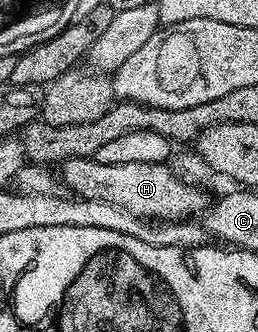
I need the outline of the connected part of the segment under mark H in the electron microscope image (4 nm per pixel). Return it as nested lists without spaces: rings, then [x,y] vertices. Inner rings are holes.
[[[70,158],[61,163],[61,185],[66,185],[71,195],[88,200],[116,204],[137,218],[147,220],[190,220],[201,215],[208,205],[203,191],[189,185],[161,162],[137,162],[136,164],[100,164],[95,158]]]

